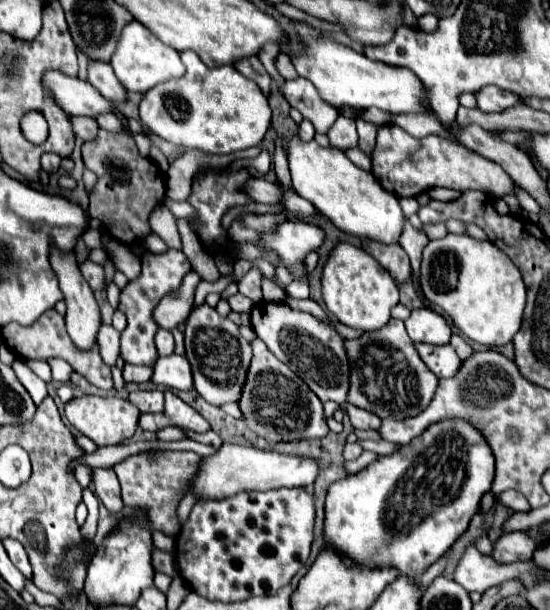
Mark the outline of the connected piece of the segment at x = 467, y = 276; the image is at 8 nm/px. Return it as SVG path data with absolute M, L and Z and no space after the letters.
M448 233L426 245L420 271L424 295L454 319L458 331L484 345L506 345L512 341L520 329L526 287L520 271L502 249L490 241Z

